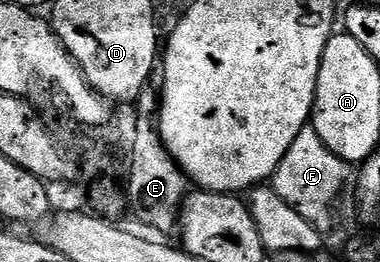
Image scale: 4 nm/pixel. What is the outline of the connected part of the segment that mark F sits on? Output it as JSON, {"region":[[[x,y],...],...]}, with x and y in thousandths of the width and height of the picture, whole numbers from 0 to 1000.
{"region":[[[811,477],[782,508],[771,553],[761,553],[761,584],[739,599],[739,630],[729,630],[716,668],[713,710],[742,763],[824,855],[842,893],[855,897],[876,866],[876,790],[921,668],[926,679],[926,626],[879,592],[855,538],[834,523],[829,489]]]}

